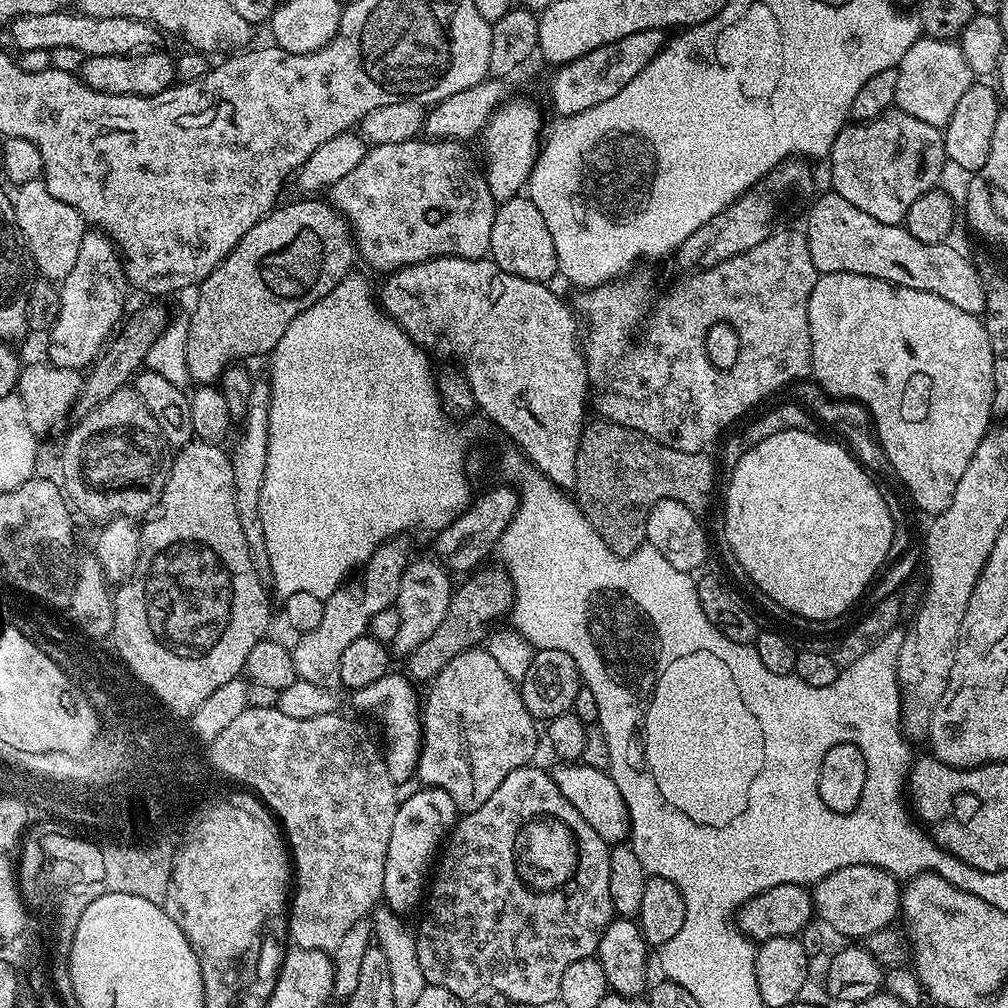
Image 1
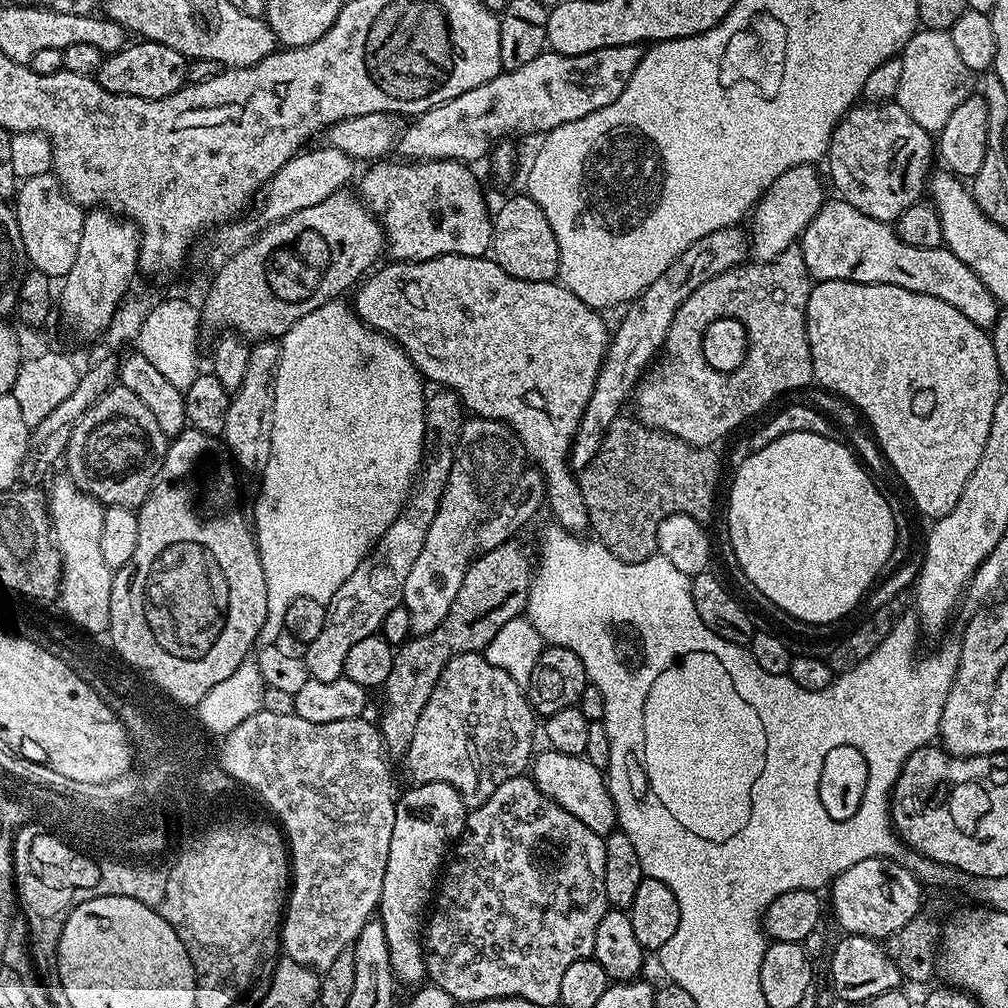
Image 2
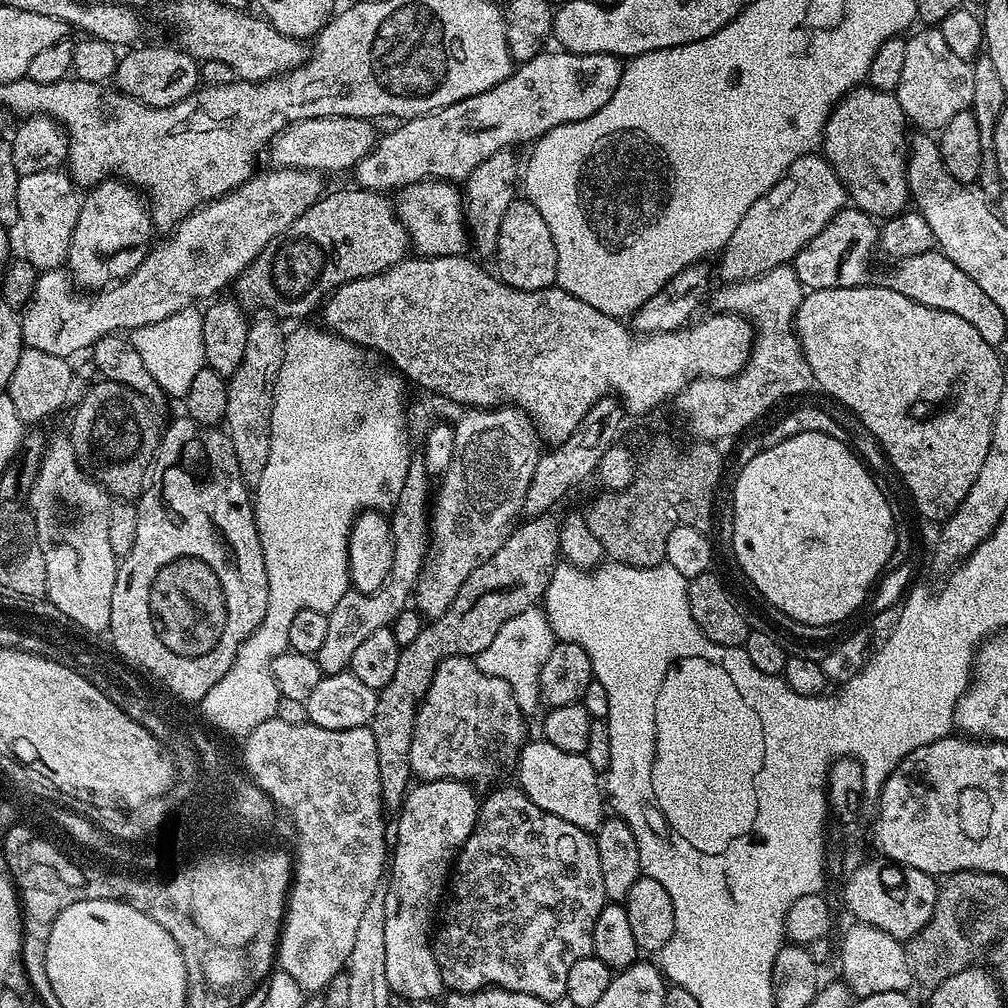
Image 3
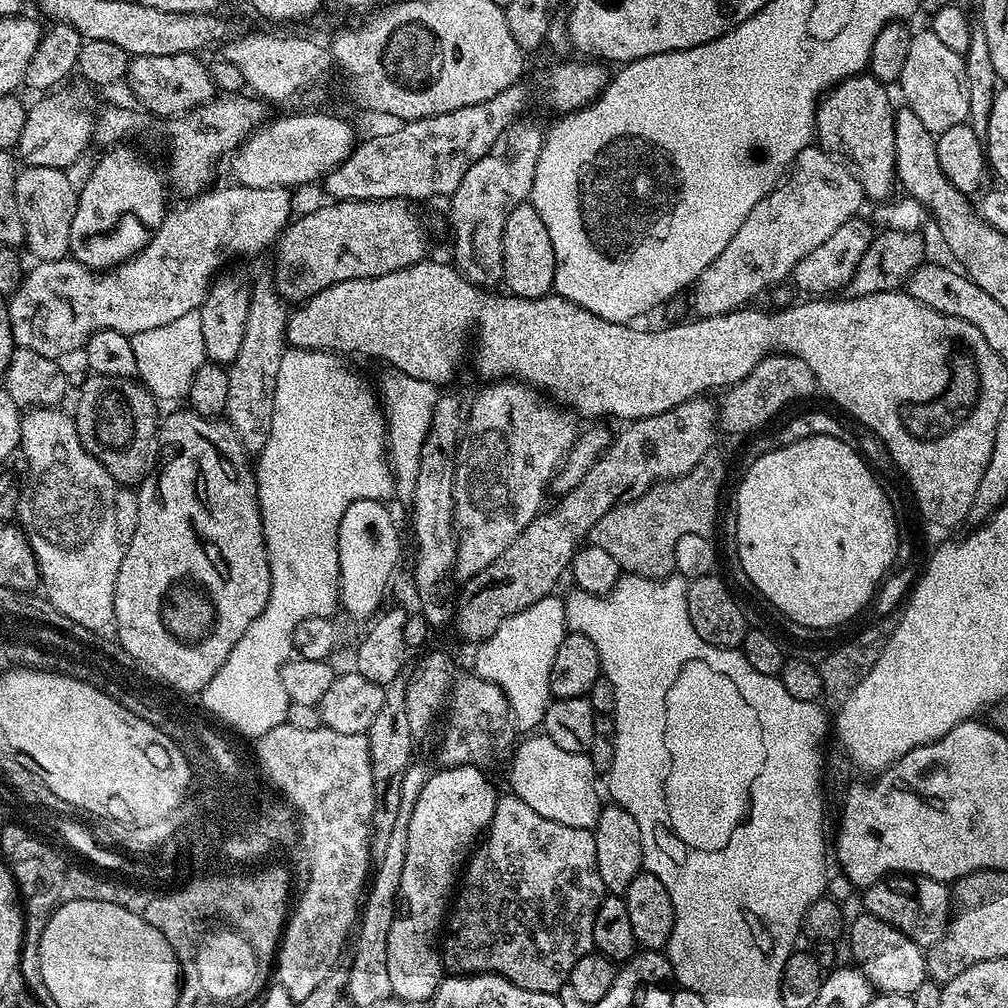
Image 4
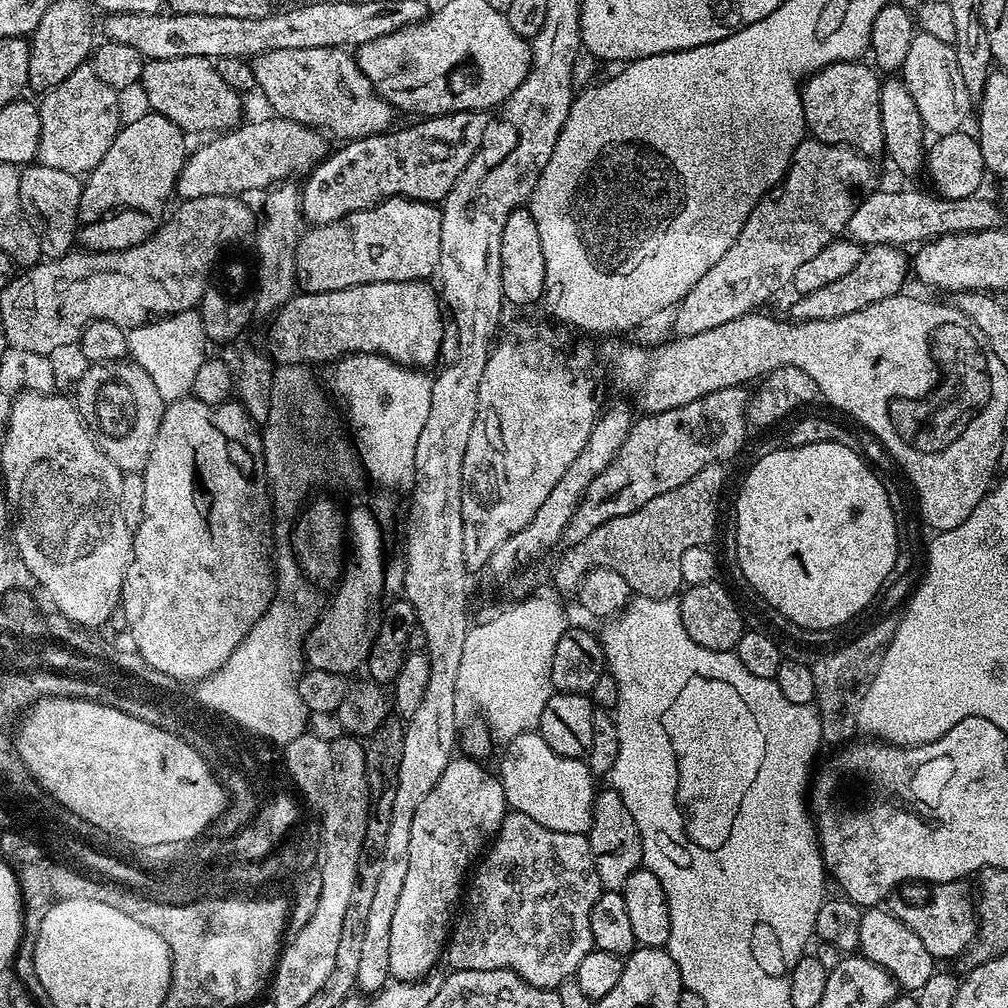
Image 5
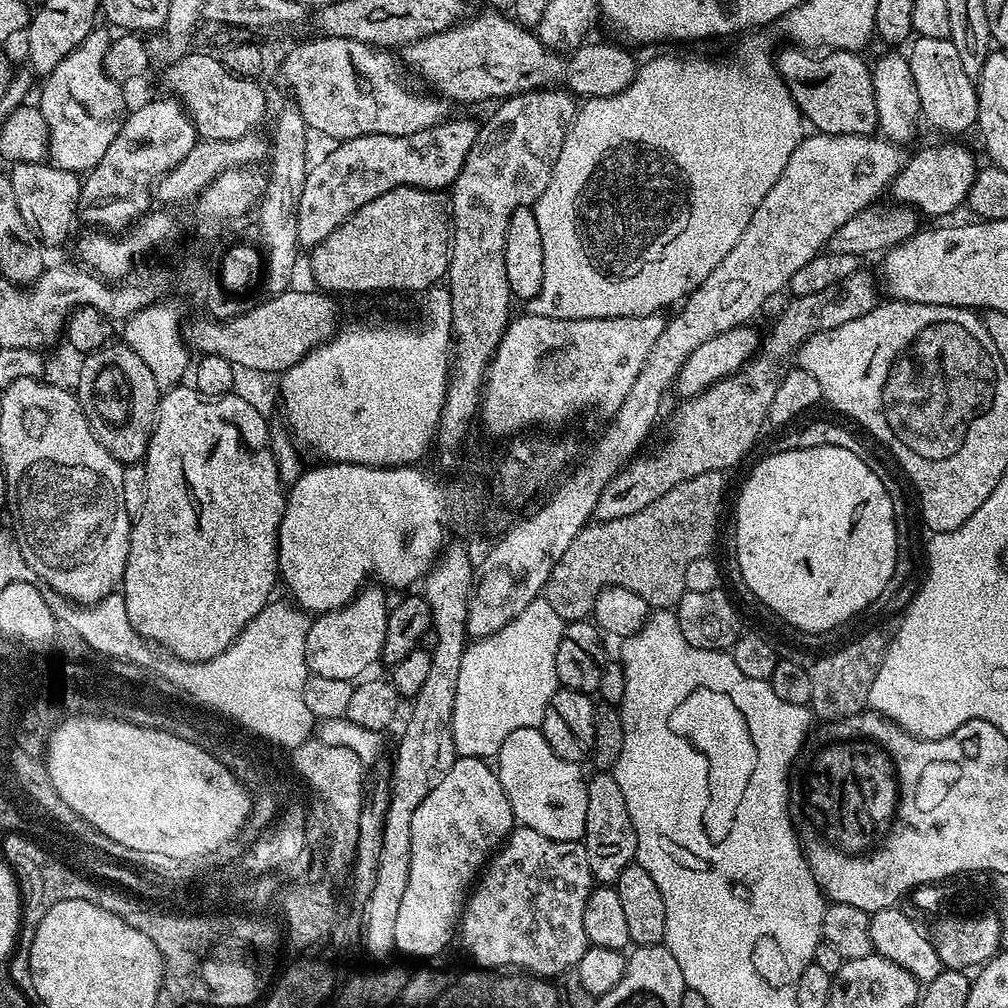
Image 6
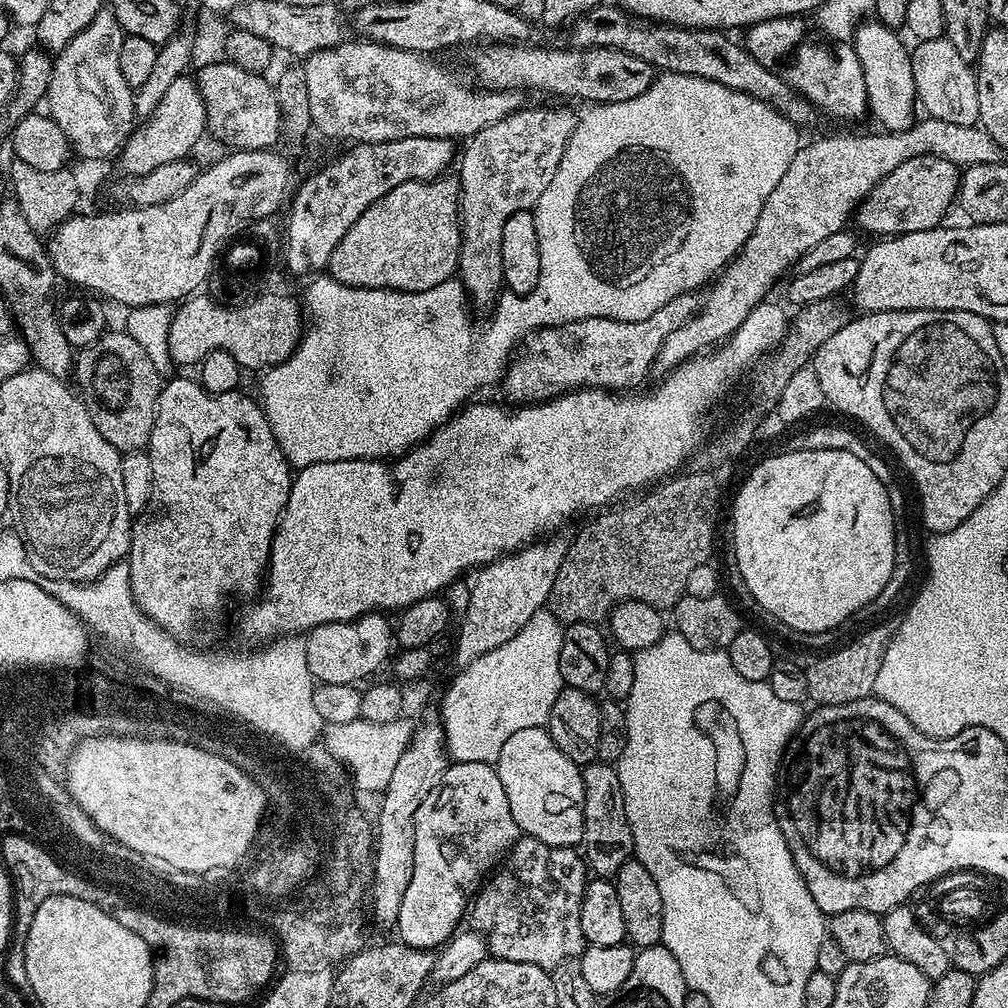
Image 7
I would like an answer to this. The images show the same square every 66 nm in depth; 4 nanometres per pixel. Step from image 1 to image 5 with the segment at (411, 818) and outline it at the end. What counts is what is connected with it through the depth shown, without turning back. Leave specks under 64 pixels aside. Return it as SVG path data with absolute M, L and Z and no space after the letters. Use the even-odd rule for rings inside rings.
M453 758L451 762L448 763L446 770L442 774L442 778L438 778L434 790L430 790L430 794L426 794L426 799L422 801L422 806L418 806L418 811L414 813L414 822L410 826L410 867L408 873L406 873L406 882L402 885L402 895L398 897L398 906L394 910L394 918L390 925L390 976L392 980L422 980L435 969L432 967L434 967L439 960L441 963L442 957L446 952L450 929L454 923L454 917L457 915L458 905L462 900L462 893L466 888L466 881L470 876L470 869L477 863L478 857L485 851L489 841L495 837L496 831L502 826L504 817L507 816L510 811L506 798L504 797L504 791L500 785L499 775L497 775L495 771L487 772L487 770L476 761L479 759L464 759L468 760Z

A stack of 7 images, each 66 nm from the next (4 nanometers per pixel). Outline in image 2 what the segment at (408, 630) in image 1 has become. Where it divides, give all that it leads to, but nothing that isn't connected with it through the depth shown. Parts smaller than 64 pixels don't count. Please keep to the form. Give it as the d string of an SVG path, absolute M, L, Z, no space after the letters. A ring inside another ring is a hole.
M481 416L465 419L460 438L455 443L453 466L437 513L426 532L426 542L406 577L402 604L409 611L411 631L415 635L430 634L434 626L442 626L442 618L450 614L450 606L454 606L458 586L462 586L464 572L470 563L470 533L495 512L497 504L525 471L524 447L507 424Z

